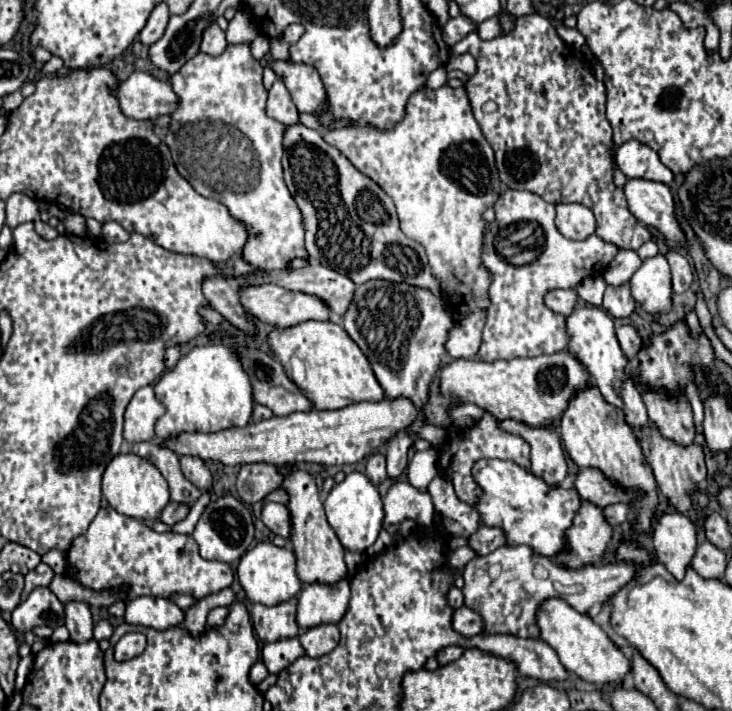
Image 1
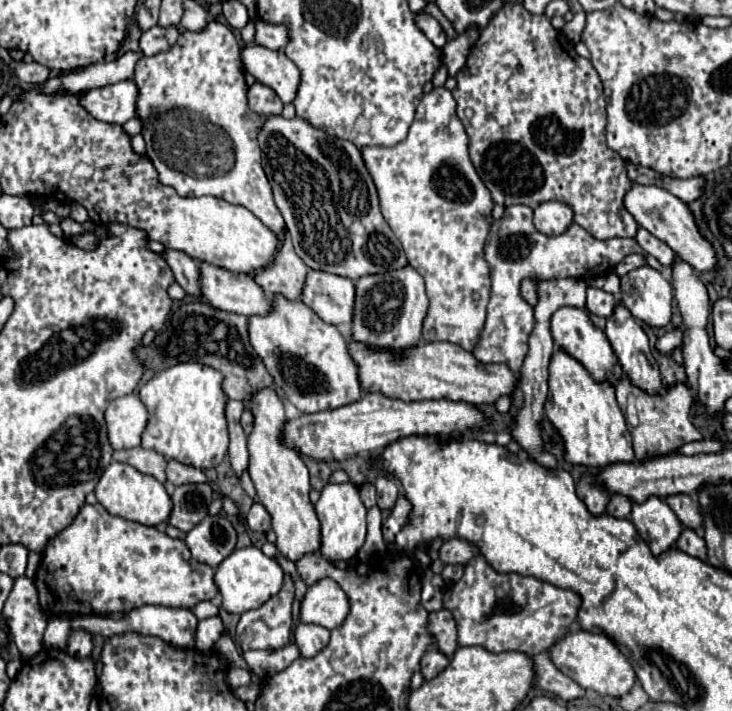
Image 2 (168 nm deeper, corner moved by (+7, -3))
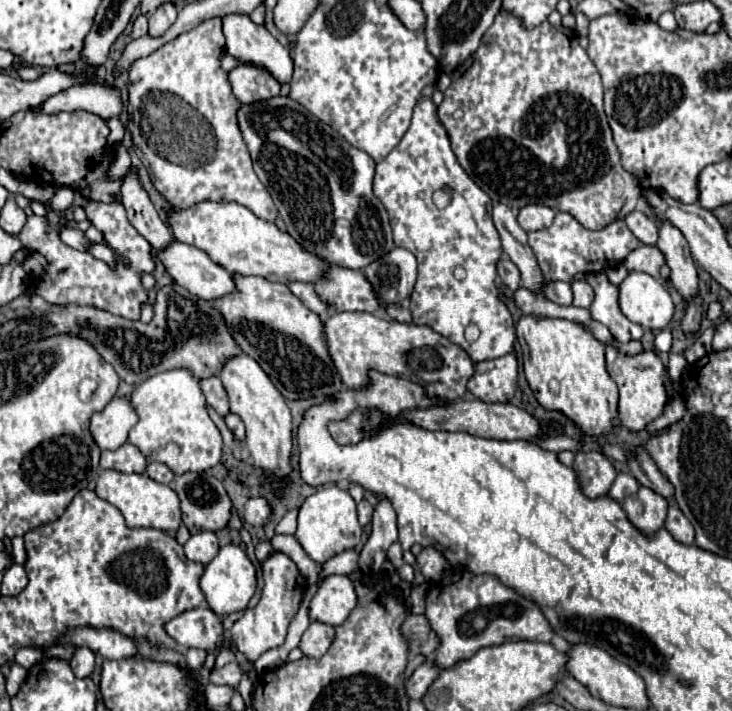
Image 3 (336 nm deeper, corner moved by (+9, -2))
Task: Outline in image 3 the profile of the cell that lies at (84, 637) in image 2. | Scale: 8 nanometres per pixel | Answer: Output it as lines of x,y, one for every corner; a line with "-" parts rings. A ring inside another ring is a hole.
83,646
75,652
75,656
71,658
69,664
71,664
71,670
77,678
87,678
87,676
91,676
91,672
95,668
95,656
89,648

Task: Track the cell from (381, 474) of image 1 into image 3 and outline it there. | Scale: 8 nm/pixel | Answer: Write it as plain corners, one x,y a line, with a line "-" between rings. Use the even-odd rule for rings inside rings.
361,500
357,504
357,512
359,512
359,524
367,526
371,522
371,514
373,514
373,506
367,500

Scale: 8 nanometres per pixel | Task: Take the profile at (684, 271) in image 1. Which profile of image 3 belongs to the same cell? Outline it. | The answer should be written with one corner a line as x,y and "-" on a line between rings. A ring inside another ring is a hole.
633,210
631,214
627,214
625,224
643,244
655,244
657,242
657,234
659,234
657,222
651,220
647,214
643,214
639,210

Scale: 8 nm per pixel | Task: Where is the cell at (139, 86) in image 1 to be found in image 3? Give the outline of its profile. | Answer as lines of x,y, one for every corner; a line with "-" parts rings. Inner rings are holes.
89,84
89,86
71,86
47,98
47,102
33,106
33,110
45,114
57,112
73,112
73,110
87,110
101,118
113,118
121,114
121,94
117,88
109,88
105,84

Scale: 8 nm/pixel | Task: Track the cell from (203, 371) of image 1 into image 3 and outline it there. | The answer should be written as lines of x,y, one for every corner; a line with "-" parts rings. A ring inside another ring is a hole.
169,370
147,378
139,386
135,386
131,394
131,408
137,412
139,422
131,428
129,442
137,446
149,460
165,464
177,476
185,472
205,472
207,468
219,464
223,438
205,410
205,396
199,388
199,380
189,370

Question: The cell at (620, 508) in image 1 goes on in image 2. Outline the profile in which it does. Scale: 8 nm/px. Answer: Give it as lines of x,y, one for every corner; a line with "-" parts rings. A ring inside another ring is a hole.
611,495
609,505
607,505
607,515
613,515
617,519
627,519
631,515
631,507
633,507
633,503
627,497

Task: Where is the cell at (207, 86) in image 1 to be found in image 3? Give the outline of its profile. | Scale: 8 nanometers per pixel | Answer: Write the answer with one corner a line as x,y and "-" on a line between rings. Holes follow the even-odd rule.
211,18
207,22
201,22
197,28
189,30
189,32
183,32
179,34
177,38
173,38
171,42
163,44
161,48
157,48
153,54
149,54
147,58
139,58
133,62
133,66
129,68
129,122
127,122
127,128
131,132
131,138
133,138
133,150
139,154
141,158
141,164
147,168
149,176
151,176
151,182
155,184
157,192
177,210
187,210
199,202
205,202
205,200
211,200
211,202
237,202
245,208
249,208
255,216
263,218
263,220
275,220
277,218
277,210
275,210
275,204
267,192
267,188
261,184
261,180
257,178
255,170
253,170
253,164
251,164
251,156
247,152
247,146
243,142
243,136
241,136
241,130
239,130
239,124
237,124
237,108
241,106
239,100
233,96
231,92
231,84
227,80
227,72
221,70
221,56
225,54
225,36
223,36
223,30
221,30
221,20
219,18

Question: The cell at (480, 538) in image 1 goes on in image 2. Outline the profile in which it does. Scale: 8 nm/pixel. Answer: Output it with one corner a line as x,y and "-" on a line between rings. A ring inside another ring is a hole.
449,539
443,543
439,555
443,563
463,563
465,565
469,559
477,557
479,551
471,543
465,543
465,539

